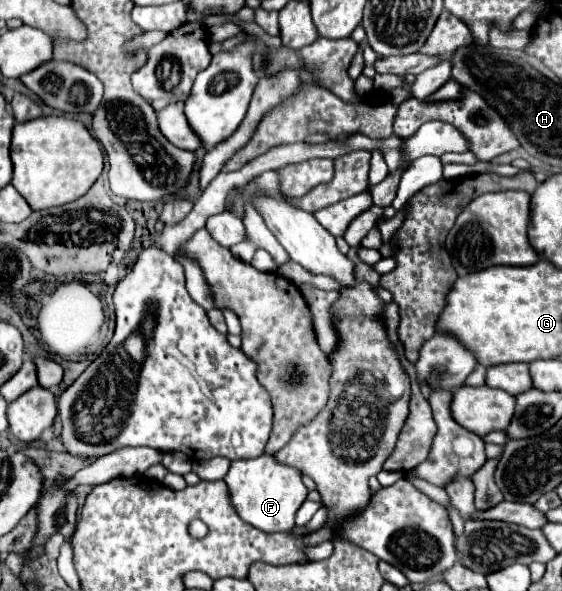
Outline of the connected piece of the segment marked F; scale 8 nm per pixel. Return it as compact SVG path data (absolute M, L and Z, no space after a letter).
M264 454L262 458L250 458L244 462L232 462L230 472L224 478L228 486L228 496L234 510L240 518L262 530L262 532L288 532L294 526L296 510L306 500L308 488L304 486L300 472L296 468L274 462L272 456Z

